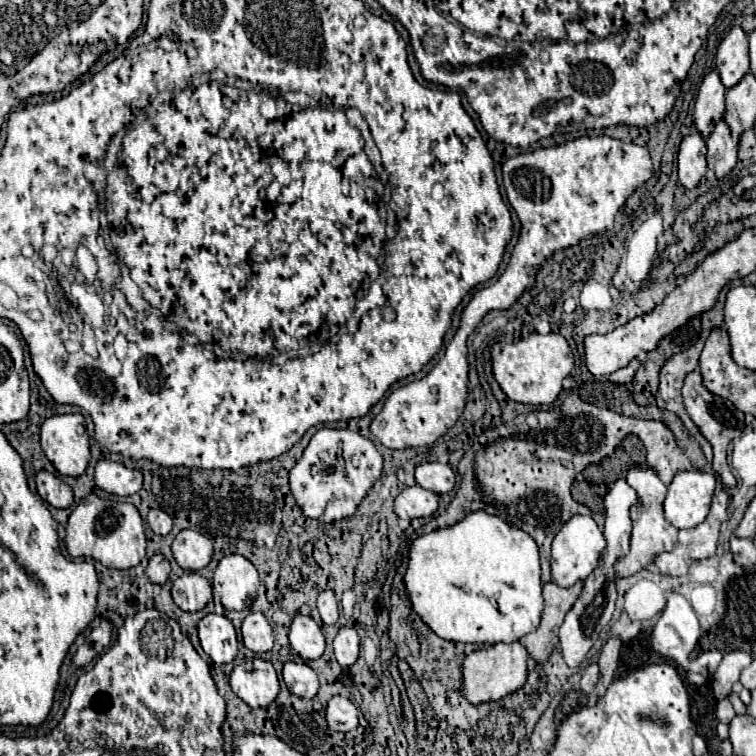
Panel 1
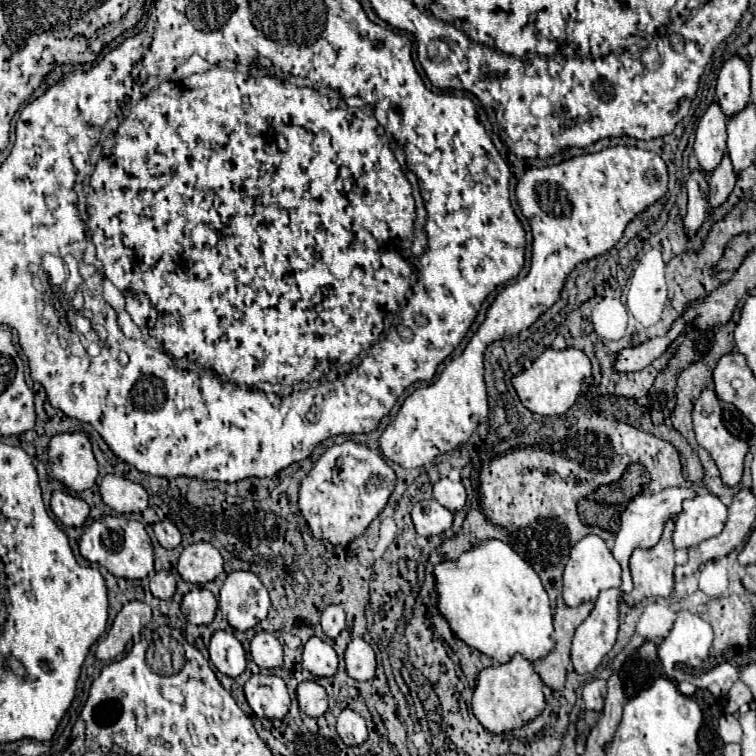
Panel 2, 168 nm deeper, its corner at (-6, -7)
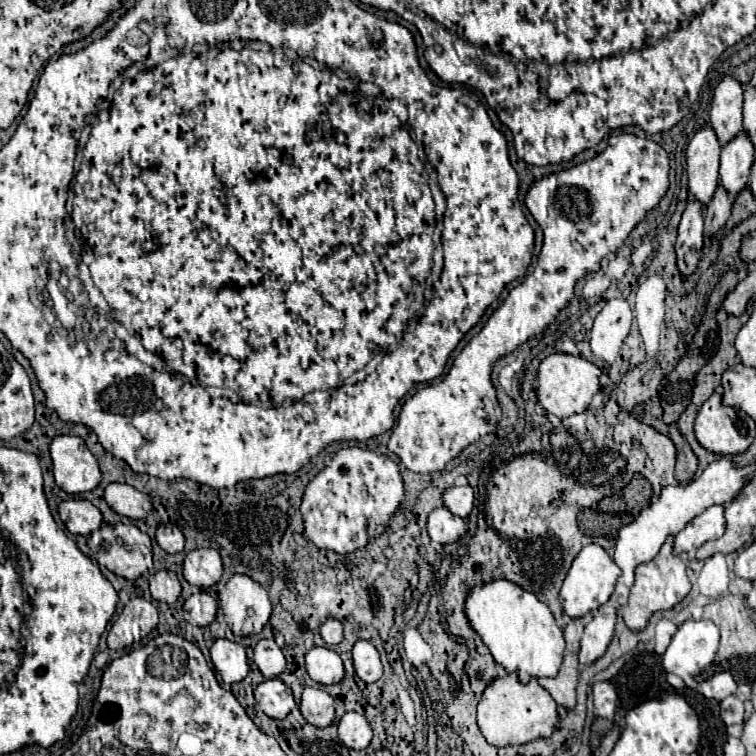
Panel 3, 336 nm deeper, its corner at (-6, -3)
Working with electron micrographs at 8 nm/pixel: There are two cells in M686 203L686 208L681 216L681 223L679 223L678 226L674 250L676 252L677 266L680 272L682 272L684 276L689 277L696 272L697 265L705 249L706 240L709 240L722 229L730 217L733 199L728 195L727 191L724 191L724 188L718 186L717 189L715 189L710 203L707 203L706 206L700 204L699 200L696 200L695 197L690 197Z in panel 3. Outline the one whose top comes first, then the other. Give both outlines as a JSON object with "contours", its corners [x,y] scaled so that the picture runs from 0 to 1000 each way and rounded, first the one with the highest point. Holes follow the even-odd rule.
{"contours":[[[[950,246],[939,269],[933,272],[931,280],[931,313],[938,317],[955,300],[968,280],[970,263],[958,249]]],[[[913,261],[898,295],[892,331],[896,352],[911,366],[921,360],[922,351],[933,329],[931,280],[933,271],[919,261]]]]}

